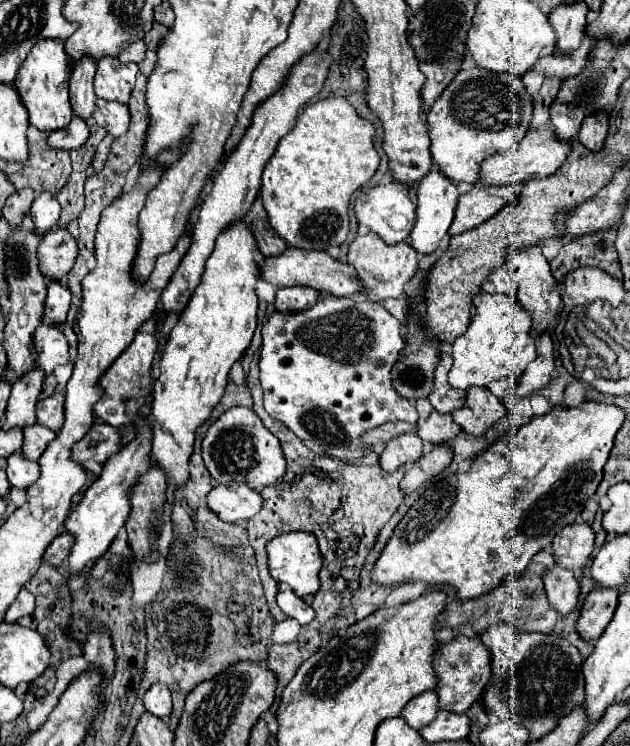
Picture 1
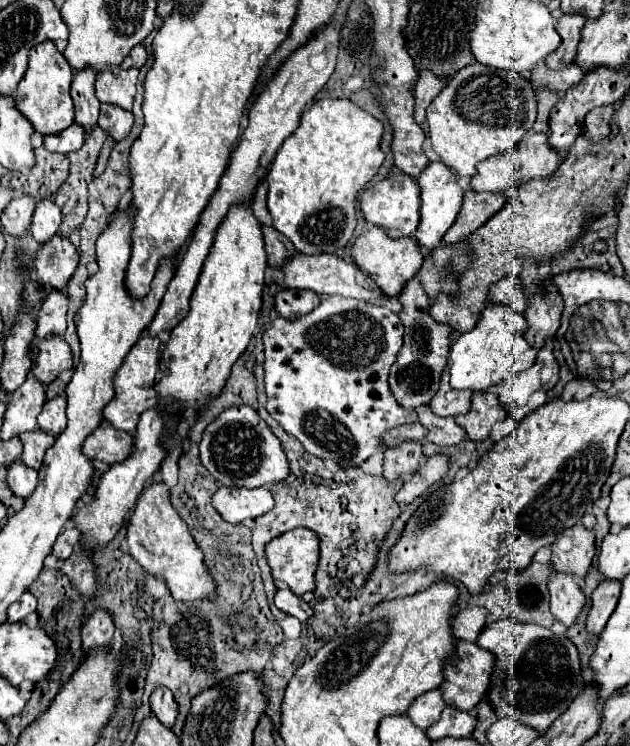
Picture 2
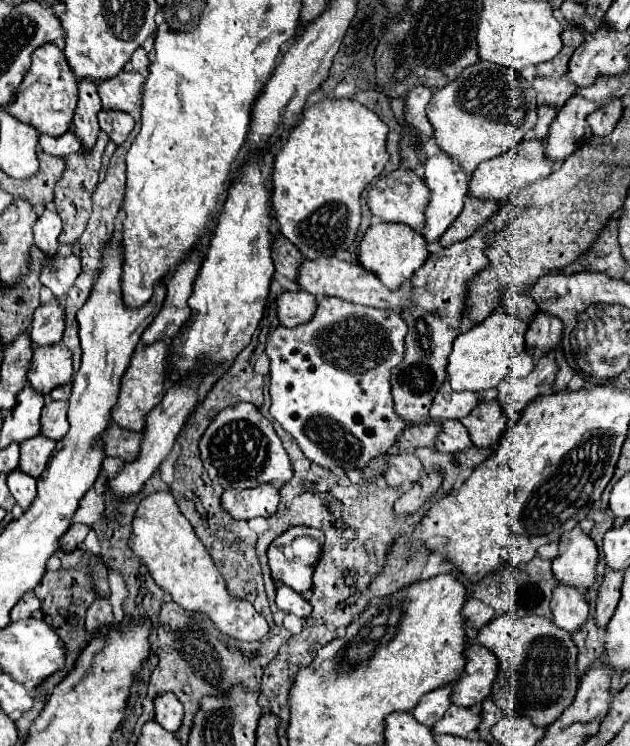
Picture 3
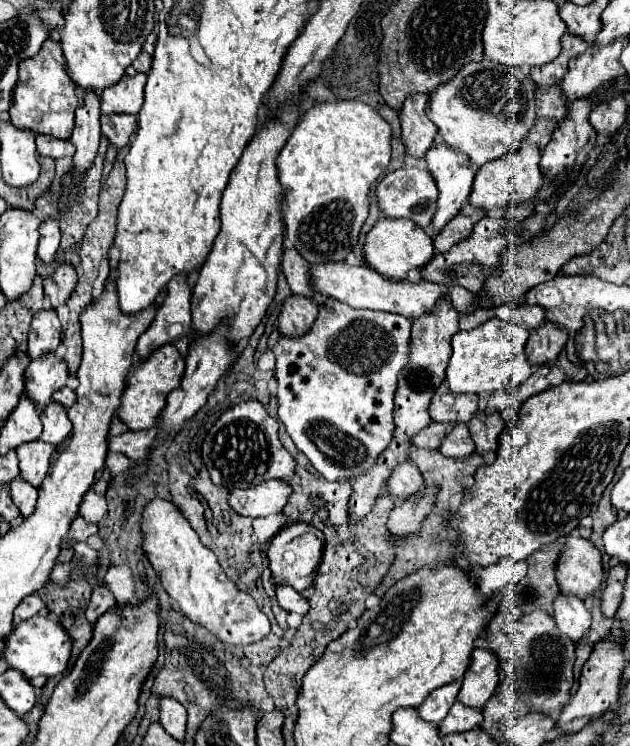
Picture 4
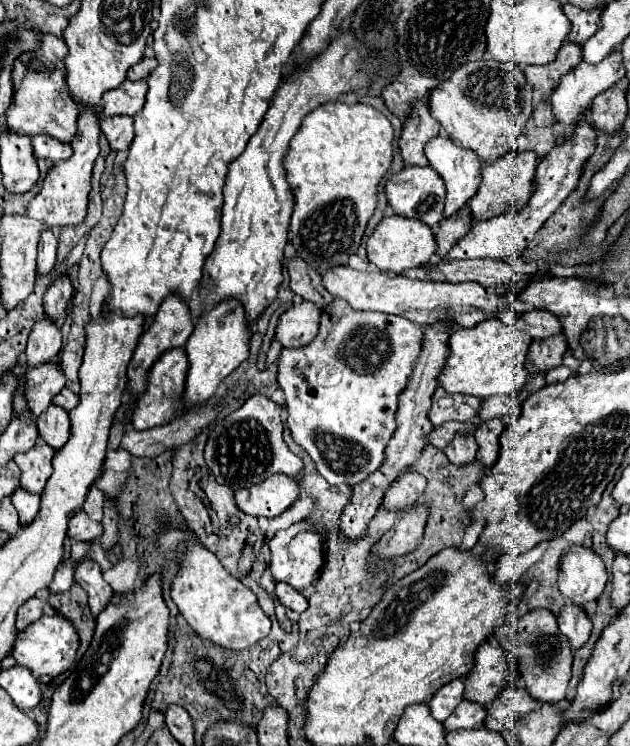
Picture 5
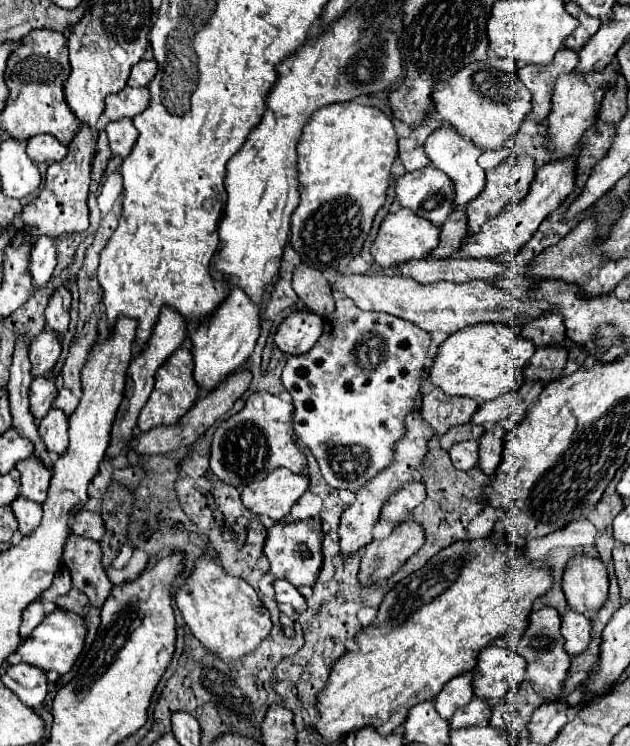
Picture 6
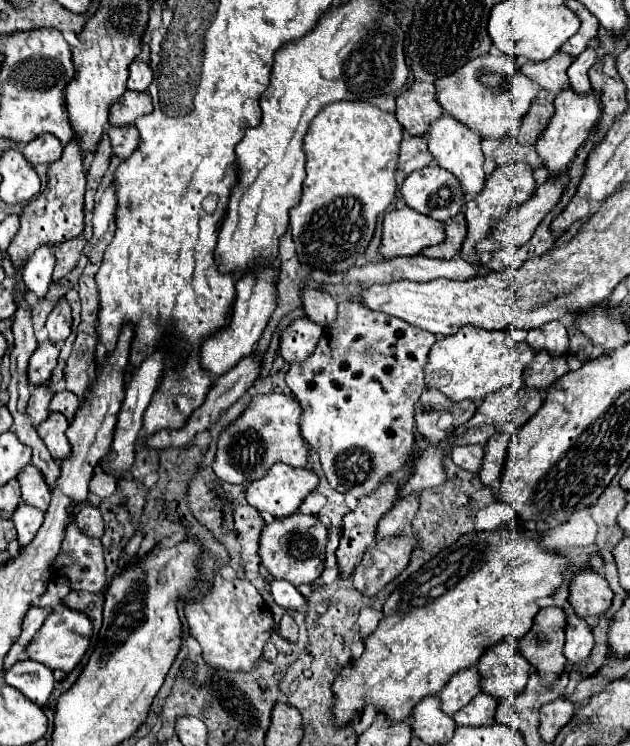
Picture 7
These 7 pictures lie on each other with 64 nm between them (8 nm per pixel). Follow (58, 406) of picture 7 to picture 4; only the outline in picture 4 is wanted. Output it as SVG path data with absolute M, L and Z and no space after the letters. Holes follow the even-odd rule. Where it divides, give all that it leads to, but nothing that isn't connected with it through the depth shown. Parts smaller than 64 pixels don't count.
M64 386L64 388L60 388L58 392L52 394L52 400L58 402L58 404L62 404L62 406L66 406L66 408L70 408L70 406L74 406L74 402L76 402L76 392Z

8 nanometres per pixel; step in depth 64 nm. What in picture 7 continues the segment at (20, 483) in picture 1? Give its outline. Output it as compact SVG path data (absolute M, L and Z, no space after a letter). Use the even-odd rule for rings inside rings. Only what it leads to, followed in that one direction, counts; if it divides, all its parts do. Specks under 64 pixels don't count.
M20 504L20 508L16 508L16 516L12 516L12 522L18 532L18 544L20 544L20 548L24 548L28 544L28 540L32 540L36 536L38 528L42 526L44 514L38 508Z

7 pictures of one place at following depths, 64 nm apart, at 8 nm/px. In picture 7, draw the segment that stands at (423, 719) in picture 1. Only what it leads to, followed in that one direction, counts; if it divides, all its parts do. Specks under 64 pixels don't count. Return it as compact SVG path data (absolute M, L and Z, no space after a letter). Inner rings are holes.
M476 668L458 670L456 674L450 676L446 686L438 694L442 700L442 710L452 716L480 692L480 686L482 686L480 672Z

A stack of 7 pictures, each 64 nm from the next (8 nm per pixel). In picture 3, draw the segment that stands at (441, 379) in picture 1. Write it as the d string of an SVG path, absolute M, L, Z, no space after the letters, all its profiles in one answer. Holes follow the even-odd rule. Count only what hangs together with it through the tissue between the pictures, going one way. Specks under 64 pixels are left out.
M444 384L440 394L434 396L434 402L430 406L430 416L434 420L462 420L466 418L478 404L478 394L476 392L452 392L448 384ZM450 396L450 400L446 400Z

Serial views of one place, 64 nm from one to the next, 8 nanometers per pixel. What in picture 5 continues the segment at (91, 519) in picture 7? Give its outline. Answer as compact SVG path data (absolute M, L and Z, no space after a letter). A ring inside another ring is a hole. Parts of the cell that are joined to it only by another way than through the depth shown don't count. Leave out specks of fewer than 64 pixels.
M80 510L78 514L72 516L70 520L70 526L68 526L68 536L72 540L94 540L94 538L100 538L104 532L102 524L96 522L96 520L90 520L88 514L84 510Z

